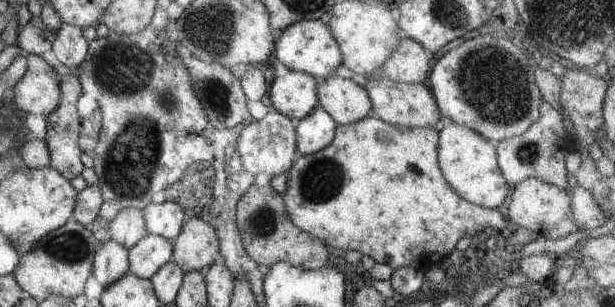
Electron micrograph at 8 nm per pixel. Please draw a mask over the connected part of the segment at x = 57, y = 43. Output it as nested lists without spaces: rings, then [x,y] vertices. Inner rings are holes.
[[[63,23],[56,35],[52,43],[52,51],[59,62],[70,69],[82,64],[88,50],[88,43],[83,37],[82,30],[77,26]]]

